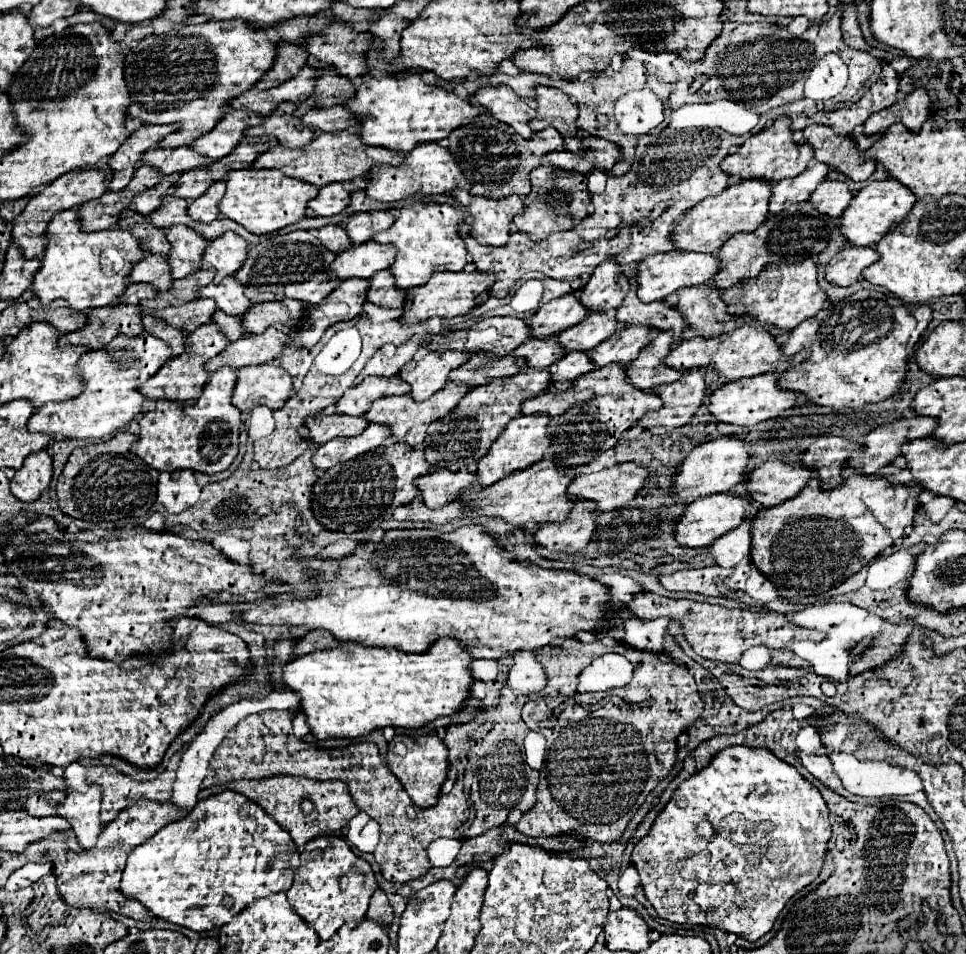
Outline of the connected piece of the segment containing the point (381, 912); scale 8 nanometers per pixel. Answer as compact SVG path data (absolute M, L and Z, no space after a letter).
M378 889L378 891L372 895L370 907L368 907L368 913L366 913L366 915L370 915L372 919L382 921L382 923L386 923L386 925L392 923L392 909L390 909L390 903L388 903L386 895L382 893L382 889Z

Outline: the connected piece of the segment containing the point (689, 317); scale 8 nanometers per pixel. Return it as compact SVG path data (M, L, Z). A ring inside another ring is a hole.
M710 283L680 289L676 309L682 311L688 327L696 329L698 335L718 335L726 321L736 319L728 313L722 289L716 289Z

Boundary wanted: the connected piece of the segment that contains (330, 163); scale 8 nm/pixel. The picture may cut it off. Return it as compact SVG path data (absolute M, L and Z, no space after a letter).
M338 131L338 133L320 133L314 137L304 149L286 149L286 147L272 147L270 151L262 153L254 163L252 169L278 169L288 177L296 177L308 181L316 187L334 183L334 181L350 181L354 177L366 175L374 165L398 165L402 163L402 153L394 153L382 147L364 145L358 135L352 131Z

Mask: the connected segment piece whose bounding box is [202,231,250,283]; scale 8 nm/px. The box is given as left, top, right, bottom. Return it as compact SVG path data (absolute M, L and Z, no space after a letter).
M226 231L224 235L208 241L208 247L202 253L202 261L204 265L216 269L214 283L222 281L228 275L234 275L242 267L248 247L250 245L232 231Z

